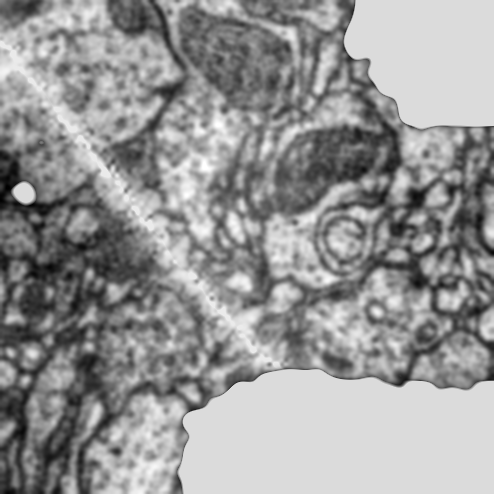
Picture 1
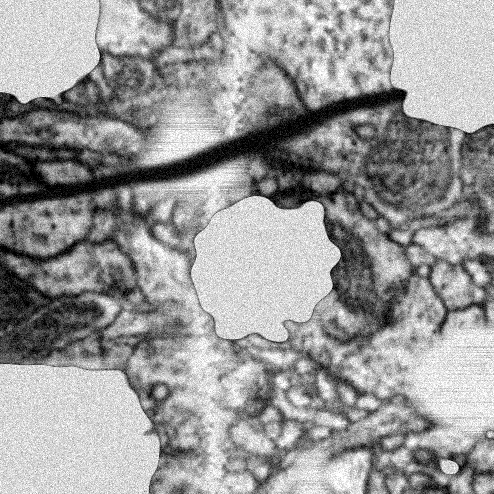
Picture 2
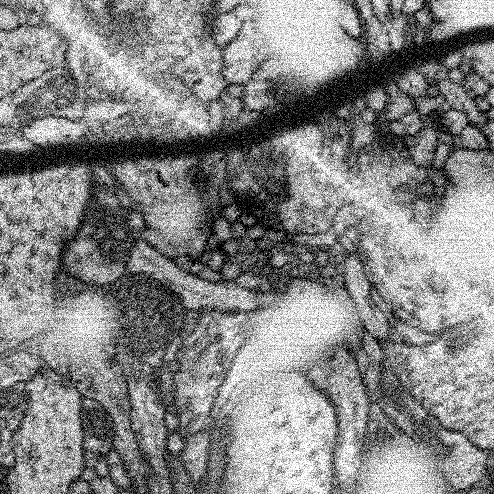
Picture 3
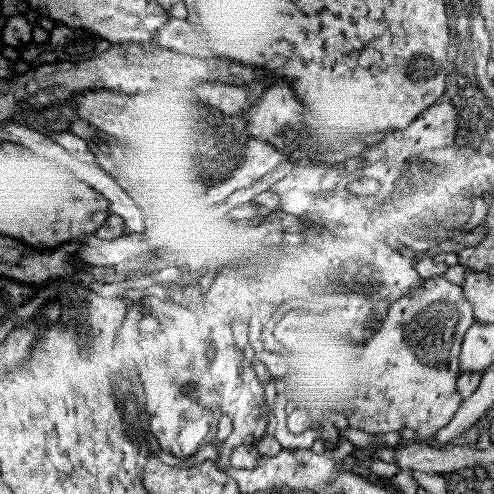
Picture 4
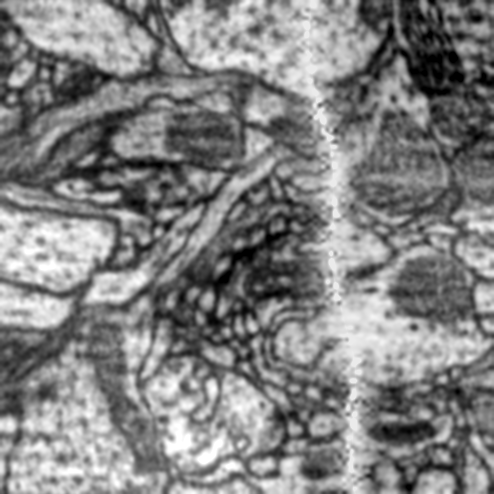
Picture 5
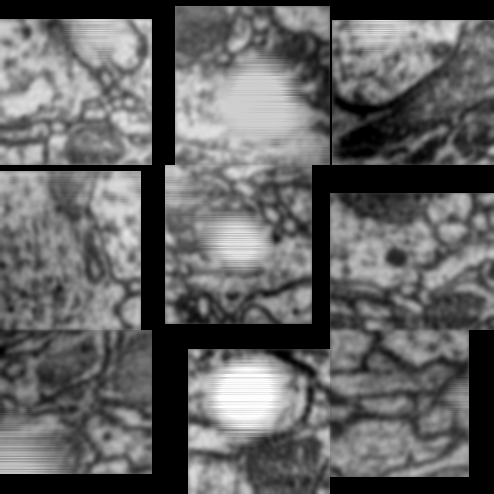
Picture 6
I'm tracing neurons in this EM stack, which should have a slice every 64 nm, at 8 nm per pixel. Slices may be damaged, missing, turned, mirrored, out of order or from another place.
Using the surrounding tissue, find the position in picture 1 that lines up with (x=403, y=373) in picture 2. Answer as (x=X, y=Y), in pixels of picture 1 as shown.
(x=434, y=138)

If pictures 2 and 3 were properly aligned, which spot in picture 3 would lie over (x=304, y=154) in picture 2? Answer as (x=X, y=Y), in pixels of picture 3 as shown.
(x=194, y=193)

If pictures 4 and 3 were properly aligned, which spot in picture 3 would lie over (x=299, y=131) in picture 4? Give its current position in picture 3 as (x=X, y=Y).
(x=102, y=224)

